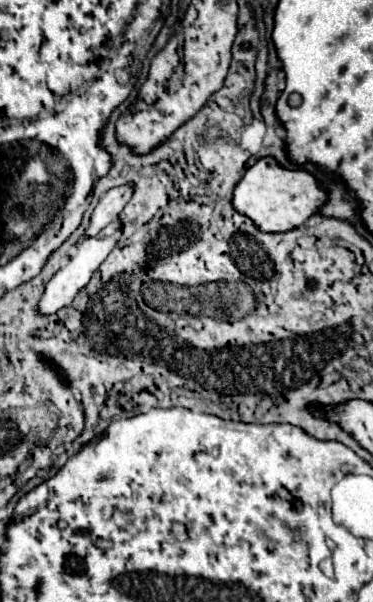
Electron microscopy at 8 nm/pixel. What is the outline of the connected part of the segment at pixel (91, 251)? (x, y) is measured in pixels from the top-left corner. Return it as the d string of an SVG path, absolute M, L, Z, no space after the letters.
M117 219L117 221L111 221L103 231L99 231L99 235L87 237L87 239L79 245L79 251L67 261L67 265L61 267L61 269L55 273L55 277L47 283L45 293L43 293L41 301L39 301L39 311L43 311L43 313L55 313L55 311L59 311L61 307L71 305L73 299L75 299L75 295L89 283L91 275L99 269L99 265L107 259L107 255L111 253L111 249L117 245L121 233L123 233L123 225L121 225L121 221Z

